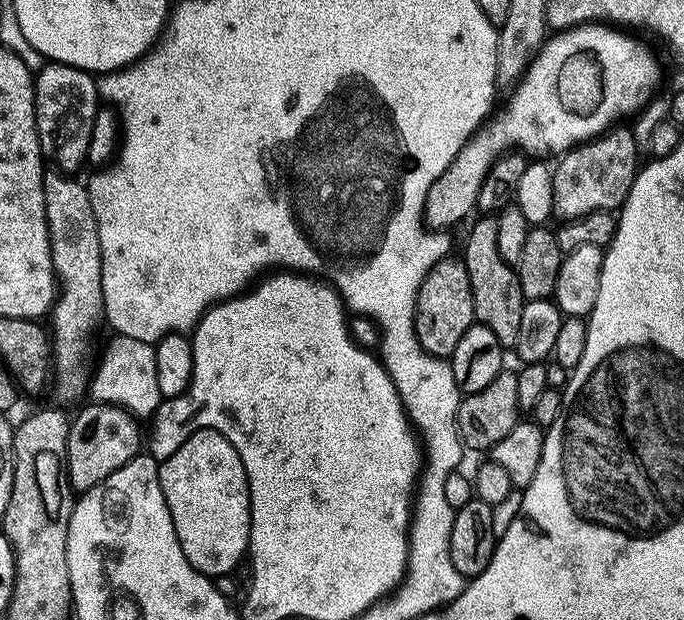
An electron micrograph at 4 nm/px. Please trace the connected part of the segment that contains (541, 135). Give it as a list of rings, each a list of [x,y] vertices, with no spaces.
[[[583,24],[581,28],[571,28],[569,32],[553,35],[545,43],[522,83],[511,93],[513,96],[508,109],[505,112],[497,111],[487,121],[486,126],[460,152],[450,170],[446,170],[446,174],[442,174],[442,178],[432,187],[426,209],[427,227],[432,230],[453,230],[472,211],[475,213],[493,168],[509,154],[519,150],[532,158],[563,157],[581,144],[590,144],[613,131],[623,116],[632,116],[639,108],[646,107],[648,95],[660,84],[660,64],[655,54],[632,36],[635,35],[607,24]]]

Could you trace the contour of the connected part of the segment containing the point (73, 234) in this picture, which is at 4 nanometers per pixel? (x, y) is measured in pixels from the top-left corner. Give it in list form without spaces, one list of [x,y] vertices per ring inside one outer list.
[[[48,170],[44,174],[44,193],[46,194],[46,214],[50,230],[52,257],[61,290],[56,307],[50,316],[50,328],[53,337],[54,388],[61,405],[78,401],[90,386],[88,360],[94,334],[103,326],[107,312],[105,310],[105,292],[102,290],[102,238],[98,234],[98,218],[94,214],[94,202],[88,192],[88,184],[76,179],[75,175],[61,170]]]

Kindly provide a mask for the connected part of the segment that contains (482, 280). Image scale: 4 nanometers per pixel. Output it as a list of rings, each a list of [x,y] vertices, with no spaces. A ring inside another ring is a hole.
[[[480,218],[472,228],[468,236],[468,256],[466,263],[468,273],[472,279],[474,290],[474,302],[476,303],[476,318],[479,323],[485,324],[504,344],[505,349],[515,349],[518,342],[518,334],[522,330],[522,316],[524,314],[524,290],[520,281],[520,273],[513,265],[502,258],[502,250],[499,249],[498,230],[499,219]]]

